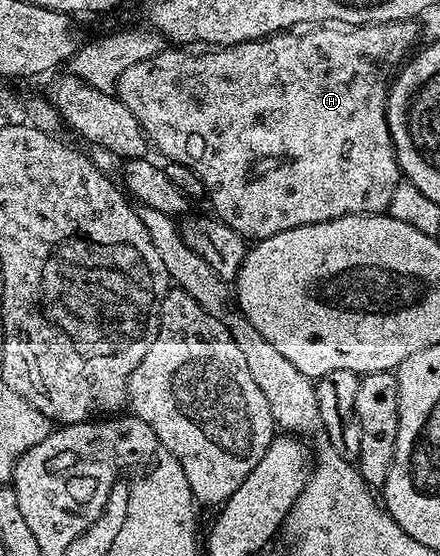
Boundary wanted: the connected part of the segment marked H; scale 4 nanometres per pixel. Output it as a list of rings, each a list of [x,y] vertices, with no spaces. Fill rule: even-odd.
[[[398,19],[392,23],[365,23],[362,27],[348,26],[346,29],[340,29],[335,25],[319,25],[314,29],[307,29],[304,35],[295,36],[295,33],[280,33],[278,35],[269,35],[265,39],[257,39],[249,43],[235,43],[231,47],[219,47],[218,49],[207,49],[204,55],[190,55],[187,49],[164,49],[159,54],[149,57],[145,61],[137,61],[137,65],[129,65],[129,69],[125,69],[125,73],[121,73],[119,78],[119,86],[117,94],[119,99],[125,105],[129,105],[129,113],[133,113],[133,117],[137,117],[137,121],[141,125],[141,129],[147,135],[148,144],[152,148],[155,147],[164,155],[164,160],[172,163],[180,163],[186,167],[191,167],[193,173],[197,173],[197,177],[201,177],[203,189],[206,198],[211,198],[210,210],[213,212],[214,218],[219,219],[225,225],[229,225],[229,229],[233,229],[236,233],[243,236],[248,241],[258,241],[268,239],[277,233],[285,233],[285,229],[297,229],[301,225],[313,225],[314,223],[324,223],[330,219],[337,217],[345,217],[346,215],[378,215],[386,212],[389,201],[393,197],[393,189],[401,181],[401,172],[399,162],[395,156],[395,147],[391,144],[391,134],[387,128],[387,88],[389,86],[389,74],[387,71],[394,72],[412,54],[415,42],[419,39],[418,22],[410,19]]]

